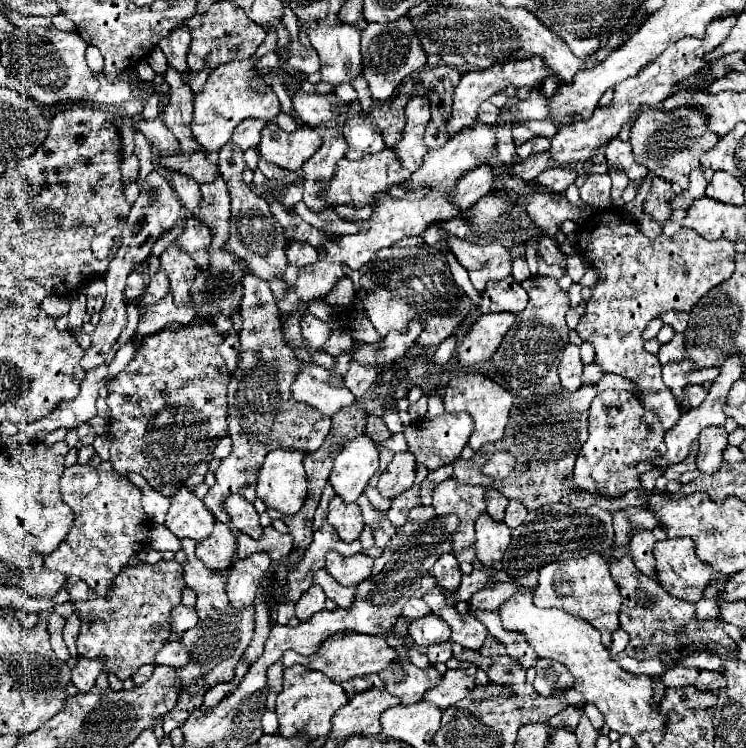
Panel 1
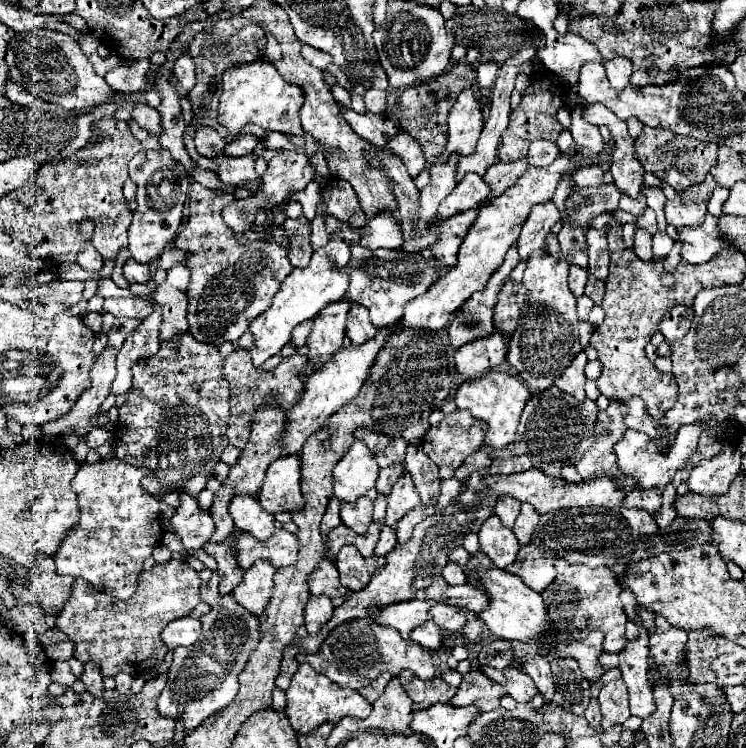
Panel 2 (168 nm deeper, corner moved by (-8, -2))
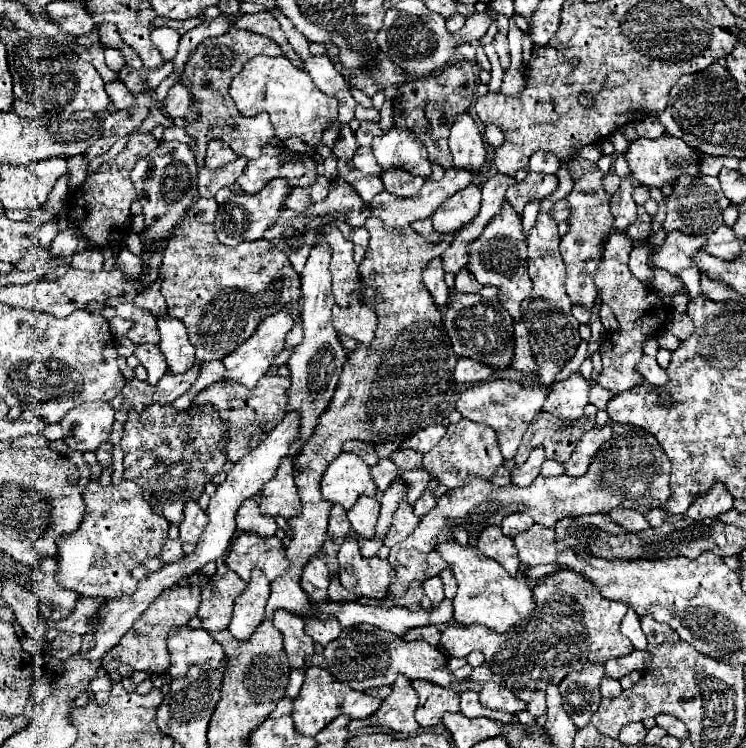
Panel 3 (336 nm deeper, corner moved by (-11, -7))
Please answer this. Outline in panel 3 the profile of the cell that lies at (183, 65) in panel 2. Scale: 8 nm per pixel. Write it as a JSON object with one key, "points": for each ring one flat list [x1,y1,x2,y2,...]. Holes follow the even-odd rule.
{"points":[[175,84,167,96,167,116,169,118,179,118,185,116,191,106,191,88,187,84]]}

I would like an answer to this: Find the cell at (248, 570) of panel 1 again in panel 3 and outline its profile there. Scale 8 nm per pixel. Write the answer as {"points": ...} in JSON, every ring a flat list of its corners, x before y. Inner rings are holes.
{"points":[[255,568,247,588,241,596,235,598,235,610,229,624,229,632,237,640,247,640,247,636,251,636,255,628,263,622,265,604,269,600,269,588,271,582,267,580,267,576,259,568]]}

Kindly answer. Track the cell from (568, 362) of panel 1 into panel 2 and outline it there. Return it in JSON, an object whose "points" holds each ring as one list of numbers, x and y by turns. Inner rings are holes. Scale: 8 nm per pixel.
{"points":[[580,351,580,353,576,355,576,359,572,361,572,365,554,381,554,385,556,385,560,391,572,395,572,397,578,399,578,401,584,401,584,399,586,399,586,395,584,395,584,383,586,383,584,365,586,365,586,361,588,361,588,359,586,359,586,353]]}

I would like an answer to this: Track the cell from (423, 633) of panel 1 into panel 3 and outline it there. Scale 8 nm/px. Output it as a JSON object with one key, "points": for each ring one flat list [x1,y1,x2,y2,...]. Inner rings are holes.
{"points":[[431,626,431,628,415,628,415,632,407,632,407,636,405,636,405,640,425,640,431,646,437,646,439,638,441,638,441,634,439,634,439,630,435,626]]}

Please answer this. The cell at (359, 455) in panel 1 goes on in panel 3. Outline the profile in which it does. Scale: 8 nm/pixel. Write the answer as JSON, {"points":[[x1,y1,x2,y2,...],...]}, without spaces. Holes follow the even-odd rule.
{"points":[[341,452,341,454,329,464,327,472,323,474,321,492,323,492,323,496,325,496,329,502,341,504,345,510,349,510,359,496,363,496,363,494,365,494,365,496,375,496,377,486,375,486,373,478,371,478,371,468,369,468,357,454,353,454,353,452]]}

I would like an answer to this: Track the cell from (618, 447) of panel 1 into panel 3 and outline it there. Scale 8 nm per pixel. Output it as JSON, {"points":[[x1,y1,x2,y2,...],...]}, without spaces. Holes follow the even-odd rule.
{"points":[[613,422,605,424,603,428,591,428,589,432,583,434,583,438,579,440,573,456,569,462,565,462,565,468,567,468,567,474,569,476,583,476,589,468,589,464,593,462,595,454,599,452,599,448,611,440,613,436]]}

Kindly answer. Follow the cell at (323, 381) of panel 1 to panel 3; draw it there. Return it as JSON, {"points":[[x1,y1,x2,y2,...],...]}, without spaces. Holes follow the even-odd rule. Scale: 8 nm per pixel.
{"points":[[265,376,265,380,261,380,251,390,245,388,237,380,219,380,211,384,209,388,201,390,197,398,193,400,193,404,207,404,207,402,215,404,215,408,219,408,221,412,221,418,229,420,227,458,231,462,239,462,245,454,249,454,257,444,261,444,267,438,267,434,271,432,275,424,283,420,287,412,287,388,289,386,291,386,289,376]]}

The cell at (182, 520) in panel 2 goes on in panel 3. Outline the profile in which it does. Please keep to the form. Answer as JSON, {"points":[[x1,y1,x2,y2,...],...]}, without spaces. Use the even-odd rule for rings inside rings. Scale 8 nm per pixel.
{"points":[[191,500,191,502,185,504,185,518,179,524,179,532,181,532,179,540,183,542,185,554,191,554,195,550,195,546,199,542,199,536,205,530,207,522,209,522,207,514,197,506,195,500]]}

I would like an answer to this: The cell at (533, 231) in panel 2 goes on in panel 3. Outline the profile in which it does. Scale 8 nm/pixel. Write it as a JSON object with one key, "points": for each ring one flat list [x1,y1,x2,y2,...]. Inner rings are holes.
{"points":[[559,200,553,204,553,210,549,212,553,220,559,220,559,222,565,222,567,216,569,216,569,208,567,208,567,202,565,200]]}

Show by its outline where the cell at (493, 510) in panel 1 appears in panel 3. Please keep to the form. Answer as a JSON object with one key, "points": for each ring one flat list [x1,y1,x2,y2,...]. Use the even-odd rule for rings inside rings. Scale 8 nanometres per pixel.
{"points":[[513,512,513,514,503,518,501,530,505,536,513,538,519,532,525,532,527,528,531,528,531,524,533,524,533,520,531,520,531,516,527,516,527,512]]}

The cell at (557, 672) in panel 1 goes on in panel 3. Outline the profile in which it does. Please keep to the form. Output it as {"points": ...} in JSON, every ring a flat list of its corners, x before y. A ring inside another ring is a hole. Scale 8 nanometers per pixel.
{"points":[[585,662,583,670,567,674,559,684,563,708,579,728,589,724,591,716,597,712,597,706,601,702,599,682,603,676,605,676,603,664]]}

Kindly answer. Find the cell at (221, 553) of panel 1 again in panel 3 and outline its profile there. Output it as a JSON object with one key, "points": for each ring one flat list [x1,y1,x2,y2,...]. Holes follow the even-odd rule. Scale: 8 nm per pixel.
{"points":[[217,562,217,574,213,576,213,584,201,590,201,606,197,616,203,618,203,628,221,630,229,626,233,602,245,590,245,582,235,576,231,568,223,562]]}

